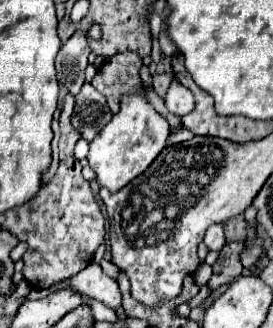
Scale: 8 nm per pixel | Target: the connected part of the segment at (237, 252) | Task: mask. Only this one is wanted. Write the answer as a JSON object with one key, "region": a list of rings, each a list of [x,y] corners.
{"region":[[[227,243],[221,249],[219,261],[213,265],[213,277],[209,279],[209,289],[217,289],[221,285],[231,283],[241,275],[241,253],[245,251],[245,243]]]}

